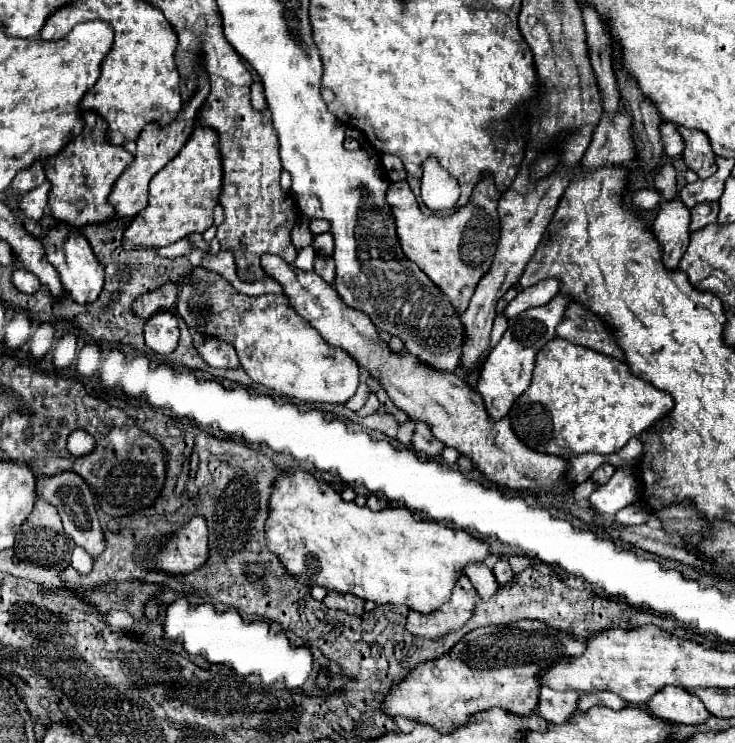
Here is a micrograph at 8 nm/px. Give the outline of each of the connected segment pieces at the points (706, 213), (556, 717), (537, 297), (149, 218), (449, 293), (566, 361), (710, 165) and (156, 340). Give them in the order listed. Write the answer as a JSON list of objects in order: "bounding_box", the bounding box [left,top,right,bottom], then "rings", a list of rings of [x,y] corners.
[{"bounding_box":[690,202,718,232],"rings":[[[718,202],[710,204],[698,204],[698,208],[692,208],[692,218],[690,218],[690,232],[696,232],[710,222],[716,222],[718,216]]]},{"bounding_box":[536,688,578,722],"rings":[[[540,688],[538,708],[536,714],[540,714],[548,722],[566,722],[570,714],[574,714],[578,708],[578,694],[576,692],[556,692],[552,688]]]},{"bounding_box":[504,278,562,318],"rings":[[[546,278],[546,280],[540,280],[538,284],[530,286],[530,288],[524,288],[522,292],[518,292],[518,296],[508,304],[508,308],[504,310],[504,314],[508,318],[528,310],[528,308],[534,308],[534,306],[544,306],[548,304],[556,294],[558,294],[558,288],[562,286],[560,278]]]},{"bounding_box":[124,120,222,248],"rings":[[[196,120],[194,132],[182,152],[150,180],[148,204],[126,228],[124,248],[160,248],[174,244],[190,232],[206,232],[214,224],[212,212],[219,204],[222,179],[219,136],[215,130]]]},{"bounding_box":[386,176,500,314],"rings":[[[484,176],[474,186],[470,202],[464,208],[458,208],[454,214],[444,218],[424,216],[406,180],[392,182],[388,188],[386,200],[390,200],[390,206],[396,218],[396,232],[406,258],[420,266],[420,270],[452,302],[458,314],[464,314],[474,294],[474,288],[488,272],[492,254],[496,252],[496,242],[500,232],[500,220],[498,220],[500,192],[494,186],[494,178]]]},{"bounding_box":[508,336,674,460],"rings":[[[556,336],[538,352],[532,384],[508,416],[526,446],[568,460],[586,452],[614,454],[632,436],[656,426],[672,408],[674,400],[668,392],[632,374],[624,362]]]},{"bounding_box":[680,128,716,178],"rings":[[[680,128],[680,134],[686,142],[682,160],[690,170],[694,170],[700,178],[708,178],[710,174],[716,172],[716,160],[710,148],[710,140],[704,132],[700,130],[690,130],[690,128]]]},{"bounding_box":[144,312,180,354],"rings":[[[160,312],[148,318],[144,326],[144,338],[146,338],[146,346],[150,346],[154,352],[172,354],[180,338],[176,316],[172,312]]]}]

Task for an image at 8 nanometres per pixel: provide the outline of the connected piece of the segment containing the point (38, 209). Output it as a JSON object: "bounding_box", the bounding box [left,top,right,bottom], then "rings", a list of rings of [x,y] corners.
{"bounding_box":[20,180,50,220],"rings":[[[48,180],[44,184],[36,186],[34,190],[26,192],[22,196],[22,202],[20,202],[22,212],[32,220],[40,220],[44,216],[44,208],[46,208],[46,202],[48,202],[48,192],[50,192],[50,182]]]}

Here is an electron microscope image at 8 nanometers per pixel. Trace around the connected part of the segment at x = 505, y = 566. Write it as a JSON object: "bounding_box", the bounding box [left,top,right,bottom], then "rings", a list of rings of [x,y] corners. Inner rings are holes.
{"bounding_box":[492,560,514,584],"rings":[[[498,560],[498,562],[494,564],[492,572],[494,572],[494,576],[496,576],[496,580],[498,580],[500,584],[506,584],[506,582],[510,582],[510,580],[514,578],[514,572],[510,570],[510,564],[508,564],[506,560]]]}

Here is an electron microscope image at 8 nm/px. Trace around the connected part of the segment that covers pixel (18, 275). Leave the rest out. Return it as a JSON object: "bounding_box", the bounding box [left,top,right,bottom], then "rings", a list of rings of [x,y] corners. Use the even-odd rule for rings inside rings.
{"bounding_box":[12,268,40,294],"rings":[[[24,268],[14,270],[12,282],[14,282],[14,286],[16,286],[18,290],[22,290],[22,292],[26,292],[26,294],[34,294],[34,292],[40,288],[40,280],[38,280],[32,272],[28,272],[28,270],[24,270]]]}

